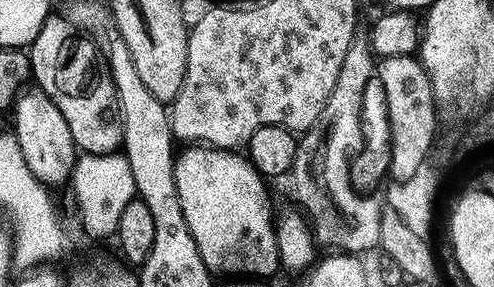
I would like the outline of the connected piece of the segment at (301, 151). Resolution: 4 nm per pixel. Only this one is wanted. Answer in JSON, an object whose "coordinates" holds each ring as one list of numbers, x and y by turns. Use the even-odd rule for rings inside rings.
{"coordinates":[[362,34,353,37,350,49,346,52,345,61,338,72,337,81,334,88,326,100,322,114,316,119,305,132,299,137,296,146,294,166,290,173,290,181,294,188,296,203,313,222,313,236,315,241,321,246,330,246,332,250,343,252,349,255,362,256,362,253,379,247,379,223,383,205,374,204,367,195,359,194,351,186,349,180,349,166,356,155,363,148,364,138,361,130,361,108,362,94,369,78,375,75,376,56,371,49,369,39]]}

